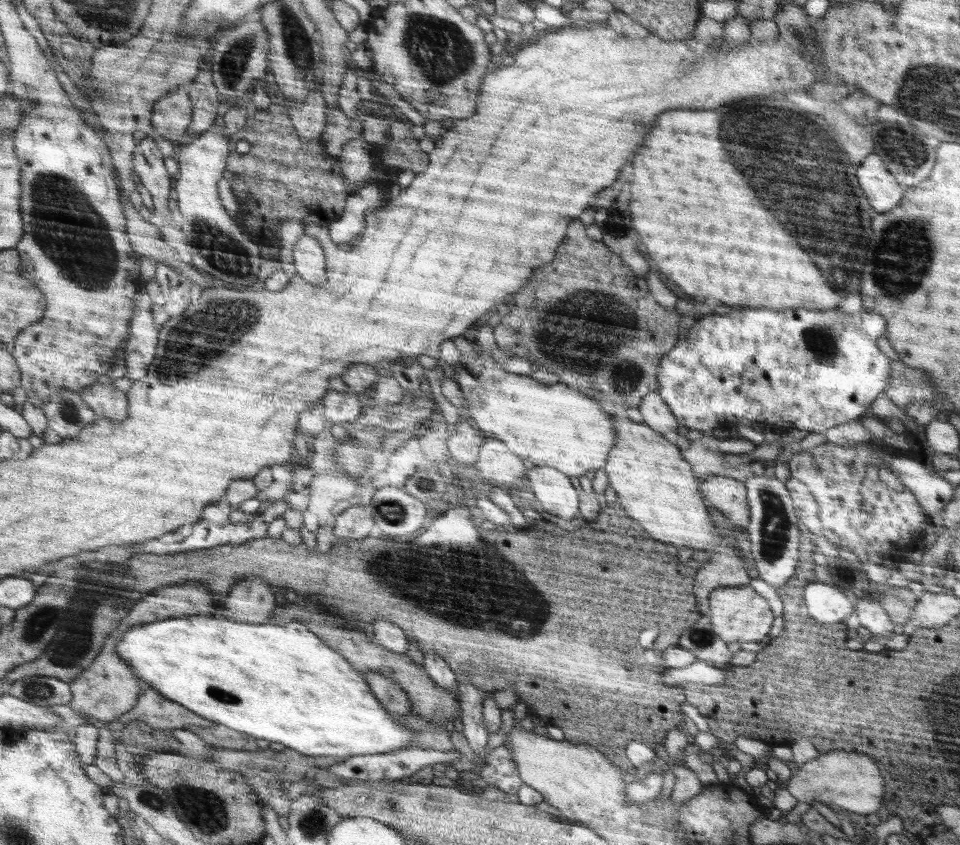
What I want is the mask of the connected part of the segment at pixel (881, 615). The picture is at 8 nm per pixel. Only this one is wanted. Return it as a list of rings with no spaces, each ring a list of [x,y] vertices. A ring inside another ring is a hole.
[[[865,596],[858,601],[855,612],[859,618],[860,626],[868,628],[874,636],[888,636],[888,632],[892,628],[896,628],[896,624],[892,624],[890,615],[886,613],[885,607],[877,599],[870,596]]]

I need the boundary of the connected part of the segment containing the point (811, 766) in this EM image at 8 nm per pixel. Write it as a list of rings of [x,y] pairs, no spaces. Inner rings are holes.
[[[828,751],[801,764],[787,781],[786,788],[796,800],[808,805],[812,806],[815,800],[832,802],[849,814],[865,816],[878,812],[884,805],[882,796],[886,792],[886,774],[882,774],[882,766],[878,766],[870,754]]]

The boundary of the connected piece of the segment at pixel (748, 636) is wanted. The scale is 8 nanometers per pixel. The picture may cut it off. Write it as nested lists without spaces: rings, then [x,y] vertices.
[[[749,585],[740,587],[723,587],[709,594],[710,614],[714,632],[724,642],[757,642],[766,638],[770,632],[775,614],[769,606],[768,600],[758,595]]]

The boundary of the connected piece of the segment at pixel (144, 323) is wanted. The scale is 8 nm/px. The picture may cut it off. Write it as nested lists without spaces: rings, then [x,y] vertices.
[[[146,290],[137,296],[138,308],[125,356],[128,368],[126,376],[134,382],[148,377],[148,370],[158,358],[160,346],[160,330],[154,322],[154,302]]]

